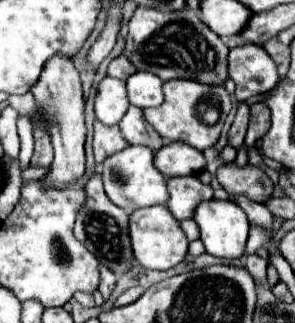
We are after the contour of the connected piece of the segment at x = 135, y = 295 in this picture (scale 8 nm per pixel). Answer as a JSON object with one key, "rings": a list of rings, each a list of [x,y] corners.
{"rings":[[[131,287],[131,289],[127,289],[127,291],[115,301],[115,307],[123,307],[123,305],[129,305],[129,303],[135,303],[141,295],[143,295],[143,289],[141,289],[141,287]]]}

